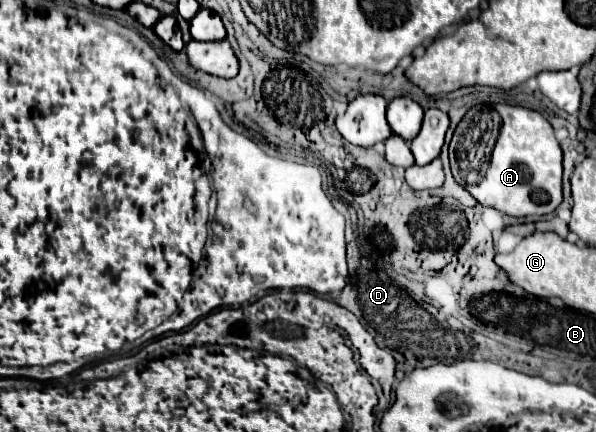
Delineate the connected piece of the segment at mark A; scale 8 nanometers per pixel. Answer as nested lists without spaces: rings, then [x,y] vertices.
[[[494,105],[494,109],[502,117],[500,137],[482,181],[476,187],[466,183],[470,195],[478,203],[512,217],[552,213],[562,203],[562,149],[552,125],[532,109],[514,105]]]

